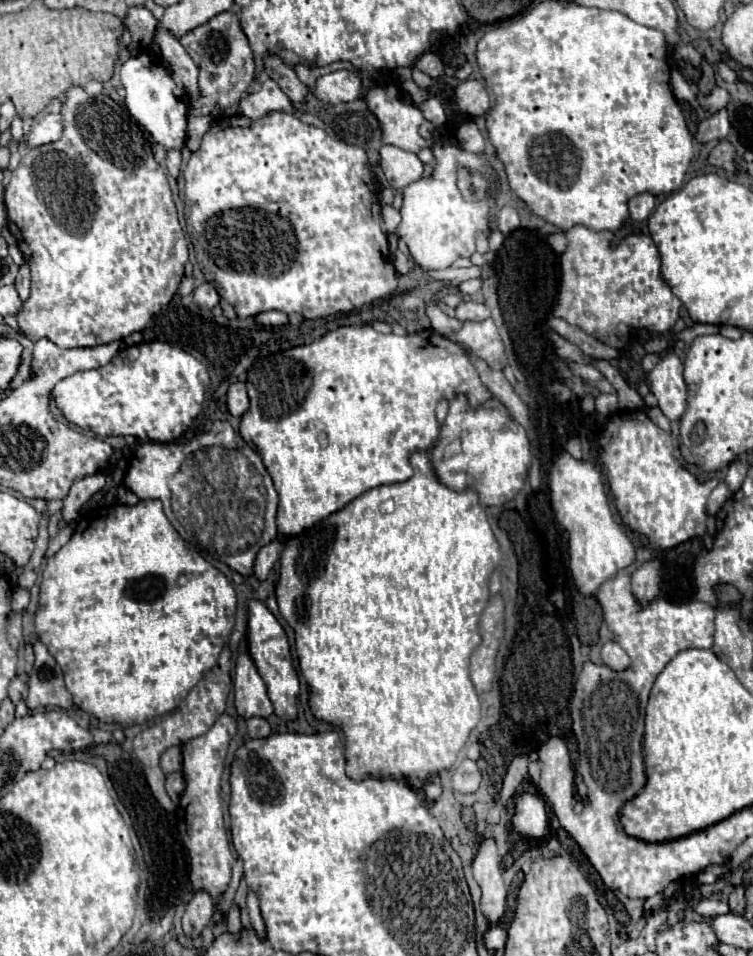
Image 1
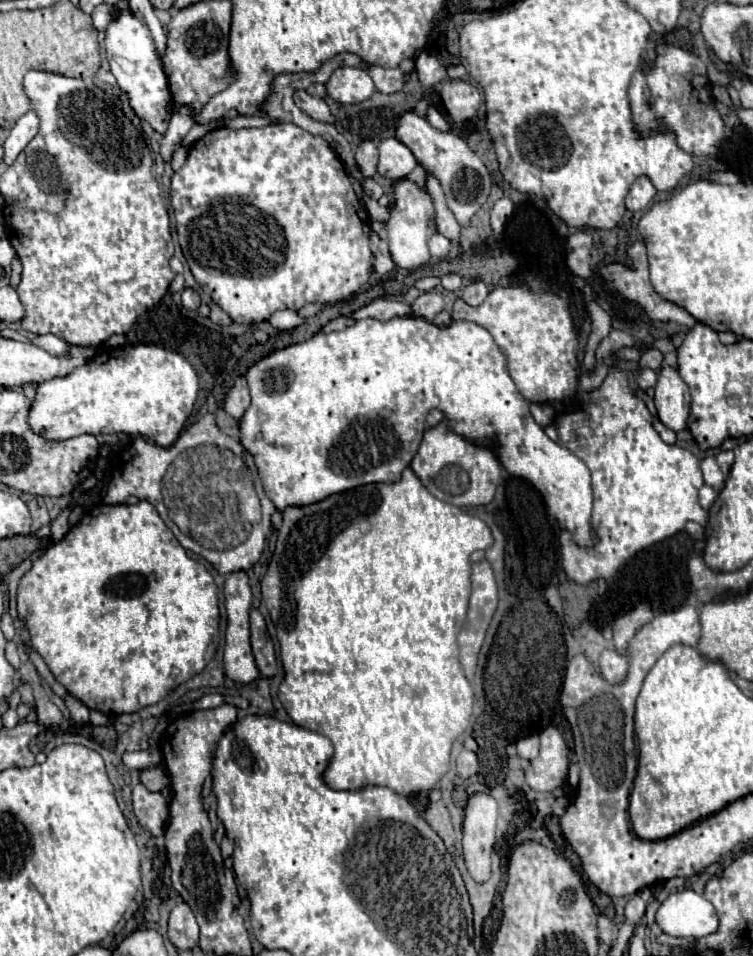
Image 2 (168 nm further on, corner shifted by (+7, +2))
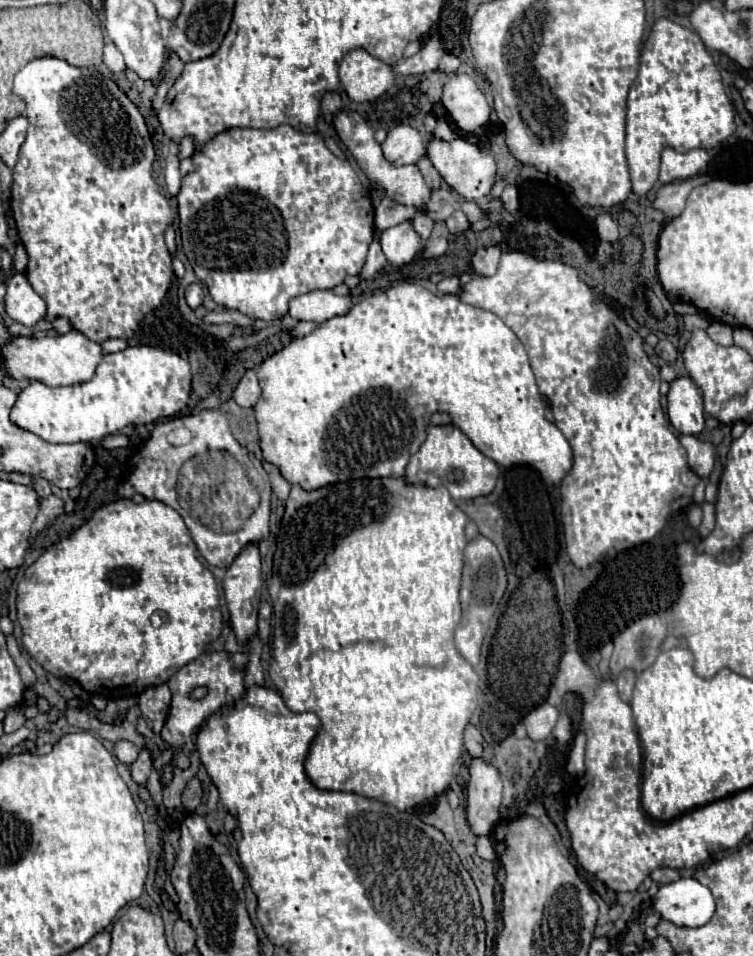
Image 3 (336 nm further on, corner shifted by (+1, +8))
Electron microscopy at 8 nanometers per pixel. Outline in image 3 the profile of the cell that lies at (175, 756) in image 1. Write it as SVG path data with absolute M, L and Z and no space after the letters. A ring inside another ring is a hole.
M119 740L115 744L115 756L123 762L123 764L133 764L139 756L139 748L127 740Z

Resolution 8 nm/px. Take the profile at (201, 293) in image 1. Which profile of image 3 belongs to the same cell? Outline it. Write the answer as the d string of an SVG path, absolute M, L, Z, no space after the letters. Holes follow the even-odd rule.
M199 282L189 284L187 290L185 290L185 300L187 300L189 308L193 308L193 310L195 310L197 306L201 306L201 302L203 302L203 286L201 286Z

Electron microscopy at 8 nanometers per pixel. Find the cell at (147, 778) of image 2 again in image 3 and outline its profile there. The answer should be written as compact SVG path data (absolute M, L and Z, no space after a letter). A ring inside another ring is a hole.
M141 750L141 754L139 754L139 758L137 758L137 762L133 764L133 770L131 770L131 776L133 776L133 780L137 782L137 784L145 784L147 782L147 776L151 774L151 770L153 770L153 762L151 762L151 754L147 752L147 750Z

